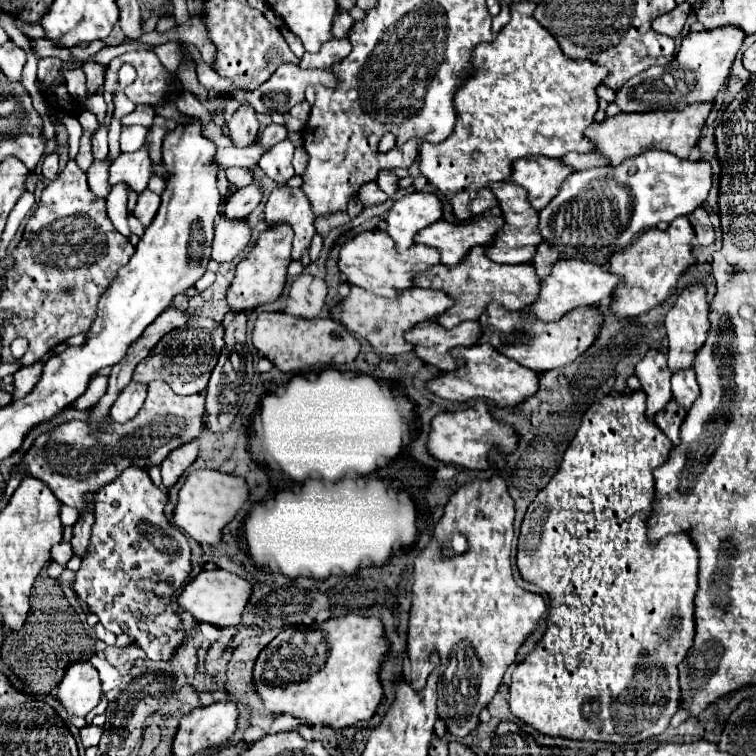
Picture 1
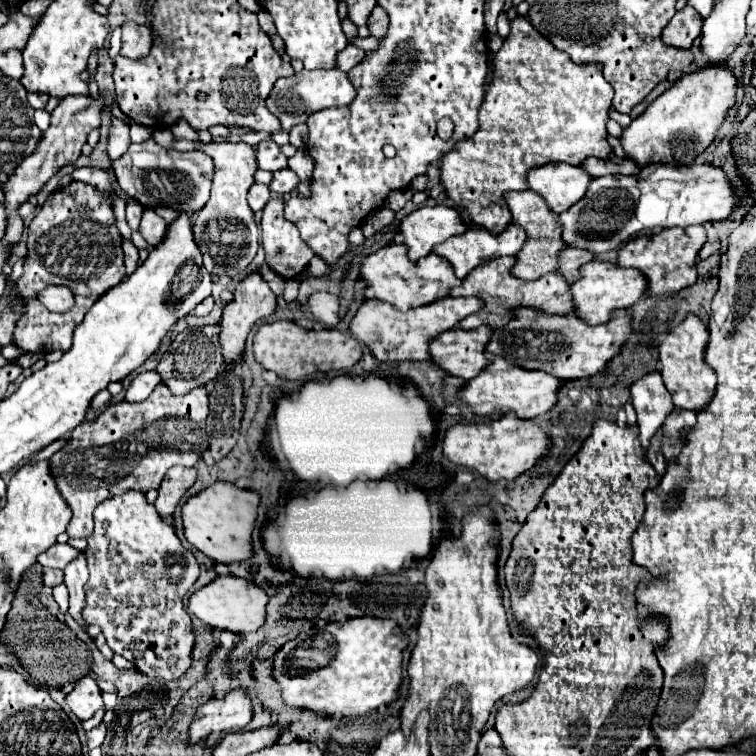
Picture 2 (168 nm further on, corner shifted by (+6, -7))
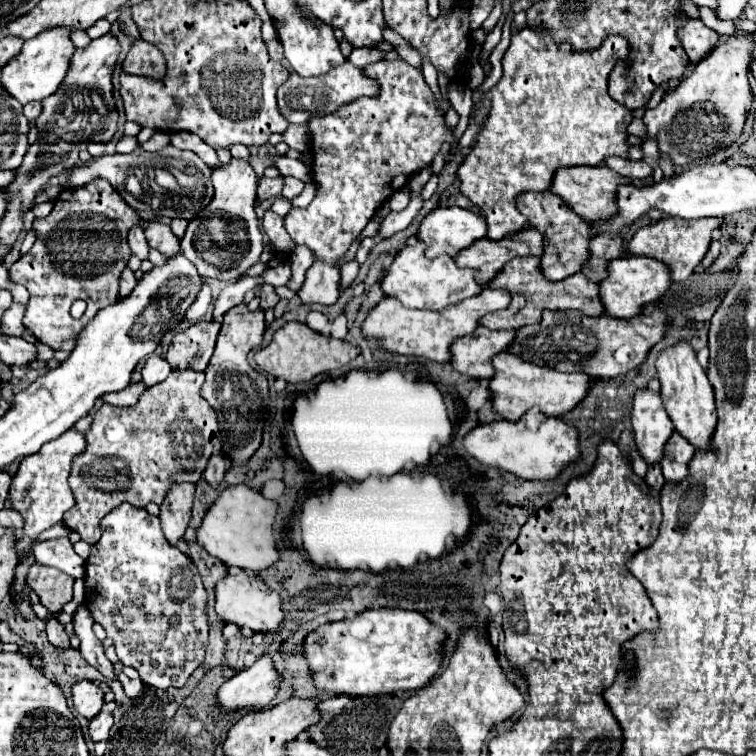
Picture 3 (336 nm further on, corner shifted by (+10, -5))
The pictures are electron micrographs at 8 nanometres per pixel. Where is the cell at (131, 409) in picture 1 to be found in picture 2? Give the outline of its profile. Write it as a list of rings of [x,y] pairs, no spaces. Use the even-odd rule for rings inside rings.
[[[156,370],[140,372],[140,374],[132,380],[130,388],[126,390],[126,400],[128,400],[128,402],[142,402],[142,400],[146,400],[146,398],[150,396],[150,392],[152,392],[160,382],[162,382],[162,378],[158,376]]]

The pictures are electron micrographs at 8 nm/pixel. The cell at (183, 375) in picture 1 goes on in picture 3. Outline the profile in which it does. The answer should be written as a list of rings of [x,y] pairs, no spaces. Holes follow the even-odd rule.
[[[198,322],[176,336],[166,352],[166,360],[174,370],[206,370],[208,360],[214,352],[220,322]]]

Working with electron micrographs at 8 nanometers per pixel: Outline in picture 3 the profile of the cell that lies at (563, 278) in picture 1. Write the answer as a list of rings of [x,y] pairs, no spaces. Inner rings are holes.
[[[624,256],[624,258],[614,258],[606,264],[606,278],[598,282],[600,288],[600,302],[604,306],[604,314],[612,318],[630,318],[640,312],[640,308],[648,302],[658,300],[668,288],[670,288],[670,274],[668,266],[646,256]]]

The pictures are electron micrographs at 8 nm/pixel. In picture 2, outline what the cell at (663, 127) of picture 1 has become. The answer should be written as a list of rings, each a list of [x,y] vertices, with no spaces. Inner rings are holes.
[[[704,66],[680,76],[662,96],[648,104],[642,116],[632,120],[620,138],[622,148],[640,168],[658,162],[670,166],[692,166],[696,156],[714,142],[722,120],[734,106],[736,84],[738,80],[728,66]]]

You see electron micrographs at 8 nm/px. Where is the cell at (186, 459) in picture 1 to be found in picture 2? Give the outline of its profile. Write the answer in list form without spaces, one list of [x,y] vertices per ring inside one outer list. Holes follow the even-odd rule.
[[[174,466],[166,474],[166,480],[162,482],[158,490],[158,500],[156,500],[156,510],[162,518],[172,518],[178,502],[186,494],[188,488],[192,488],[196,482],[196,470],[186,468],[186,466]]]

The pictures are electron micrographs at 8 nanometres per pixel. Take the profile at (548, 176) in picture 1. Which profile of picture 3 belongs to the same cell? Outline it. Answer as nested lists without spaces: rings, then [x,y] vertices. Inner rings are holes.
[[[572,166],[562,168],[554,174],[554,182],[550,184],[550,192],[558,194],[582,220],[596,220],[596,218],[610,218],[616,212],[616,188],[620,184],[634,184],[642,186],[642,180],[630,180],[614,170],[606,170],[606,166]]]

